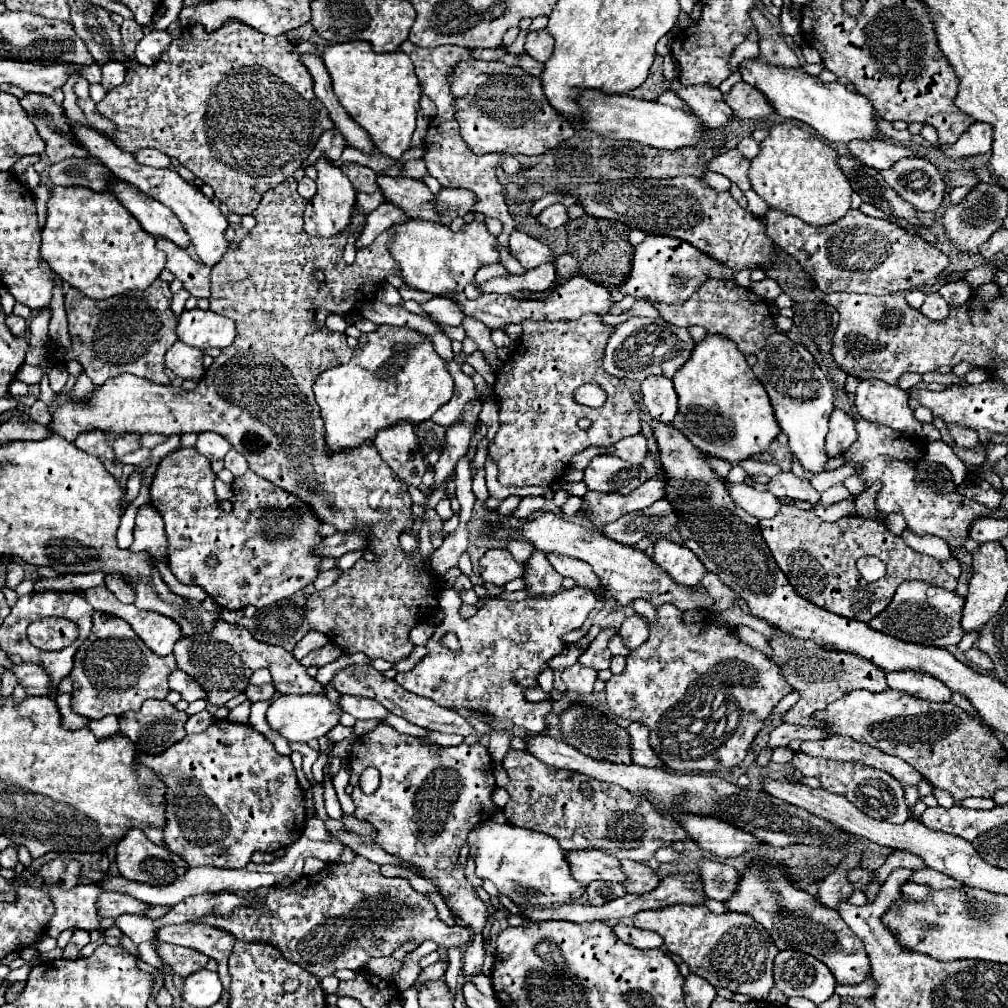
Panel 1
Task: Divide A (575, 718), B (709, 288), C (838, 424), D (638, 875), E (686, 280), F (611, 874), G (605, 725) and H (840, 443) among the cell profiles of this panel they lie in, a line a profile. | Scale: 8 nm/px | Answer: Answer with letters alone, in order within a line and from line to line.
A G
B
C H
D
E
F

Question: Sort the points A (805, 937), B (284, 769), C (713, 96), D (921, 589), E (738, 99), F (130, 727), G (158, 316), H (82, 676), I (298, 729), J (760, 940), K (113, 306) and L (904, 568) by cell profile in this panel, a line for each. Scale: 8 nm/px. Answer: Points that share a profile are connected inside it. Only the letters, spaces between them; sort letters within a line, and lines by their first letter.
A
B
C
D
E
F
G K
H
I
J
L

